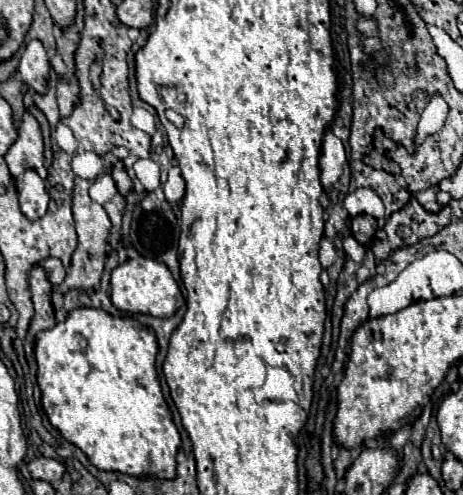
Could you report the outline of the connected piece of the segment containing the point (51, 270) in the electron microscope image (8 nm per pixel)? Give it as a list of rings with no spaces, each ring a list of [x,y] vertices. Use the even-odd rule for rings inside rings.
[[[55,257],[45,259],[45,261],[41,263],[41,267],[45,269],[47,279],[49,279],[49,283],[51,283],[51,285],[55,285],[55,287],[57,287],[57,285],[65,279],[65,269],[63,269],[63,265],[61,265],[61,261],[59,261],[59,259],[55,259]]]

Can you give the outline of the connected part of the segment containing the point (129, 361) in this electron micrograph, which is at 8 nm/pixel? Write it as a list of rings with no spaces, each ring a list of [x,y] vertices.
[[[75,309],[69,313],[69,317],[61,323],[57,323],[53,329],[47,331],[39,331],[37,341],[35,341],[35,359],[37,359],[37,383],[41,389],[41,405],[43,411],[49,419],[49,423],[73,445],[77,445],[87,459],[99,469],[99,471],[119,471],[119,473],[127,473],[131,477],[151,477],[151,479],[175,479],[175,455],[179,451],[181,445],[181,435],[173,423],[171,411],[167,407],[167,401],[161,393],[161,385],[159,385],[159,377],[157,377],[157,369],[155,369],[155,357],[157,357],[157,339],[153,329],[143,327],[139,321],[131,319],[131,317],[113,317],[103,309]]]

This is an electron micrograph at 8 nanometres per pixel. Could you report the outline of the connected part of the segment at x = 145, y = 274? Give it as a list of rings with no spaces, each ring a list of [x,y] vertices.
[[[145,257],[131,259],[131,261],[113,269],[113,273],[111,273],[111,301],[123,313],[143,313],[143,315],[159,317],[159,319],[171,317],[185,303],[181,289],[177,285],[177,281],[173,279],[171,271],[163,263],[145,259]]]

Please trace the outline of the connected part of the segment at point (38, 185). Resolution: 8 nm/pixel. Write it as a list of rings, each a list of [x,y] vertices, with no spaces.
[[[27,171],[27,175],[23,175],[17,189],[19,189],[21,213],[31,221],[41,219],[45,215],[47,203],[49,203],[45,181],[39,175],[35,175],[35,171]]]

